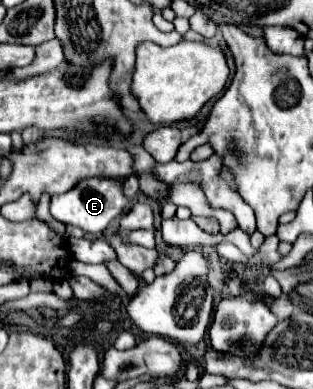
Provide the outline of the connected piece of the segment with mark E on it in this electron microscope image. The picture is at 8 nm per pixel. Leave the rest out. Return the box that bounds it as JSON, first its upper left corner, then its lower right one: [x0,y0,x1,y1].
[51,177,127,233]

